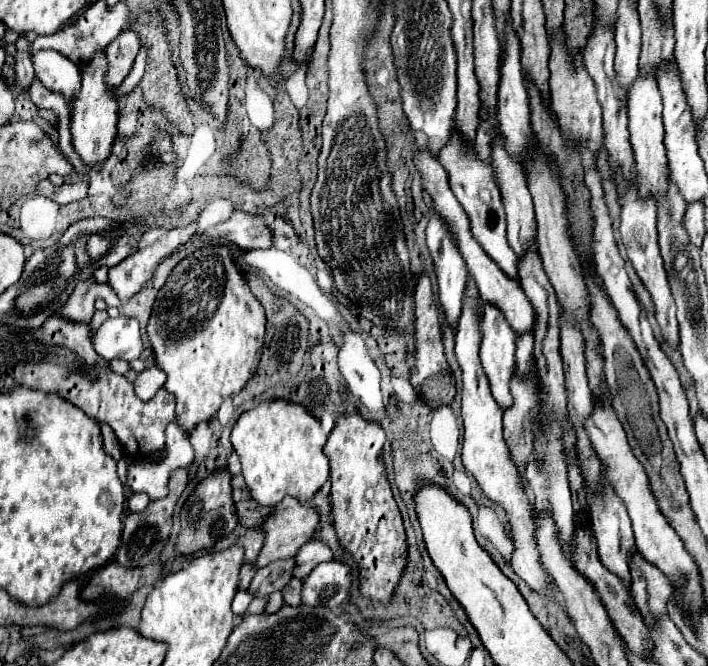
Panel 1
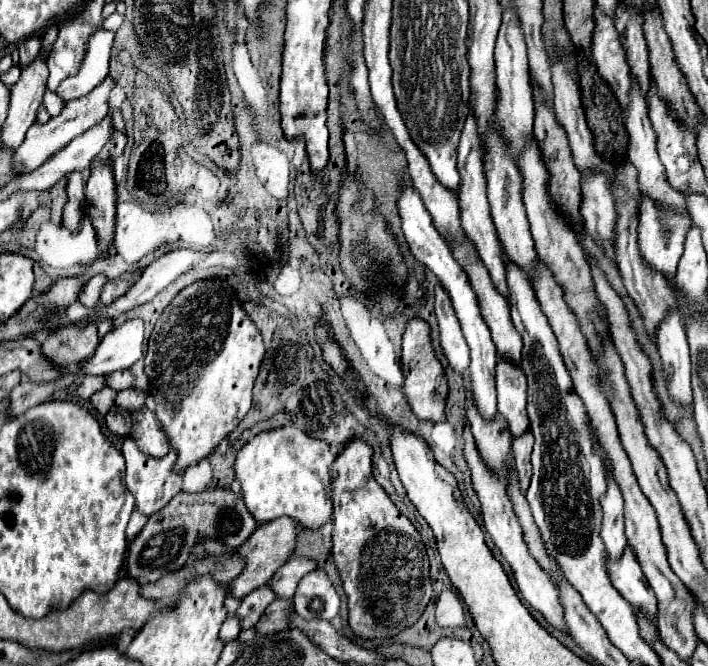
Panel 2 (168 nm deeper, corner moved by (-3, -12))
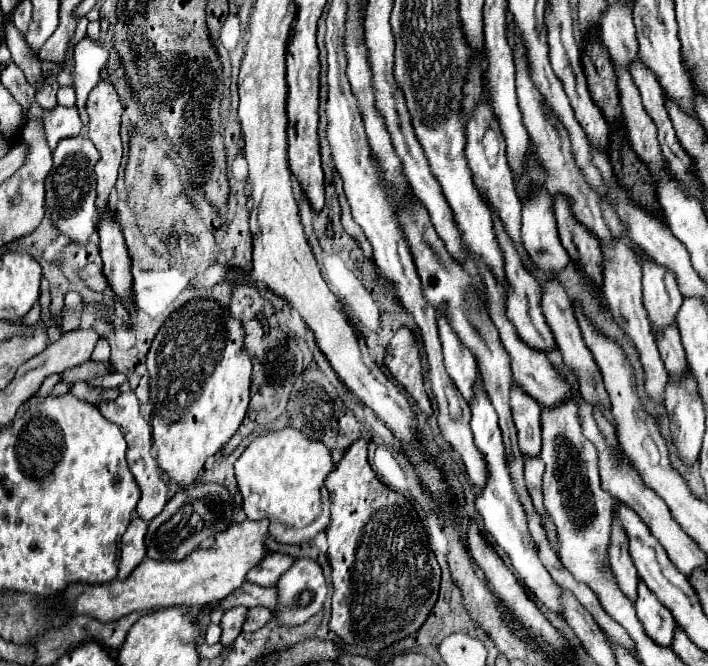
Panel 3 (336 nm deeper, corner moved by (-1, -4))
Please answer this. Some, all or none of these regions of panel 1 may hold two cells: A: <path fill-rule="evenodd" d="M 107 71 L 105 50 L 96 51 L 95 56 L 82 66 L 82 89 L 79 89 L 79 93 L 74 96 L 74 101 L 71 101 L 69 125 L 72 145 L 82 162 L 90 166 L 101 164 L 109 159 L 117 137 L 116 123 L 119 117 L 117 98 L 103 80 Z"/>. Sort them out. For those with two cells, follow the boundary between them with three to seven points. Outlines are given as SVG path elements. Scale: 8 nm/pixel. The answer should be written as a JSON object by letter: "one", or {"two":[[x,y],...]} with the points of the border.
{"A":"one"}

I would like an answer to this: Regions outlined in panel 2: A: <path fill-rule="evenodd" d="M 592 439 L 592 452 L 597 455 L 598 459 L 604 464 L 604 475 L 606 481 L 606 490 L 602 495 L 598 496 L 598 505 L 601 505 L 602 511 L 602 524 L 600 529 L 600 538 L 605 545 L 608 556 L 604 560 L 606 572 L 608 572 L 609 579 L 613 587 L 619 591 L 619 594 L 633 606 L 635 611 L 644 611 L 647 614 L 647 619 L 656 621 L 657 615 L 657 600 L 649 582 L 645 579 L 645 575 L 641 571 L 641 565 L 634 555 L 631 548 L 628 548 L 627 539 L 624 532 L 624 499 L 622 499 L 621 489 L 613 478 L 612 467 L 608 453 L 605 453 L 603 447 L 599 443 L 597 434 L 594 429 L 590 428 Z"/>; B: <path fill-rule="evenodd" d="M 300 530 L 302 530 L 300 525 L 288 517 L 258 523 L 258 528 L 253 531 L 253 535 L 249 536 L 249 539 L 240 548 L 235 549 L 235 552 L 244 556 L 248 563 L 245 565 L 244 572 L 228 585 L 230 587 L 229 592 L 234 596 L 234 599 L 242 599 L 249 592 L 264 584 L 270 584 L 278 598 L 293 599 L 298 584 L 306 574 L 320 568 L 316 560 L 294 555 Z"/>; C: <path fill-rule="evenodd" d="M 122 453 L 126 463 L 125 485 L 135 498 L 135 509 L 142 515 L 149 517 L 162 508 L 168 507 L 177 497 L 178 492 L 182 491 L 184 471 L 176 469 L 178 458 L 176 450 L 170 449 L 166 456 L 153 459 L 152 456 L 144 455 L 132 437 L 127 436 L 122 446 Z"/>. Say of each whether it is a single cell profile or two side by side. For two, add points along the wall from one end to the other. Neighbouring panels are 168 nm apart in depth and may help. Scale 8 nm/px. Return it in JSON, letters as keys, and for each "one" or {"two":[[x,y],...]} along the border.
{"A":{"two":[[627,547],[616,558],[608,556]]},"B":{"two":[[293,554],[272,576],[269,580],[270,583]]},"C":"one"}

